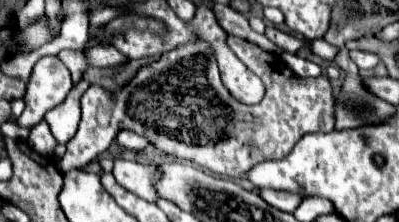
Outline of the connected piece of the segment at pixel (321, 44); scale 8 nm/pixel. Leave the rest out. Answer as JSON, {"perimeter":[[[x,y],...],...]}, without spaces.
{"perimeter":[[[323,38],[311,40],[311,50],[313,50],[317,56],[321,56],[323,60],[333,60],[335,54],[337,54],[337,48],[331,46],[329,42],[325,42]]]}

